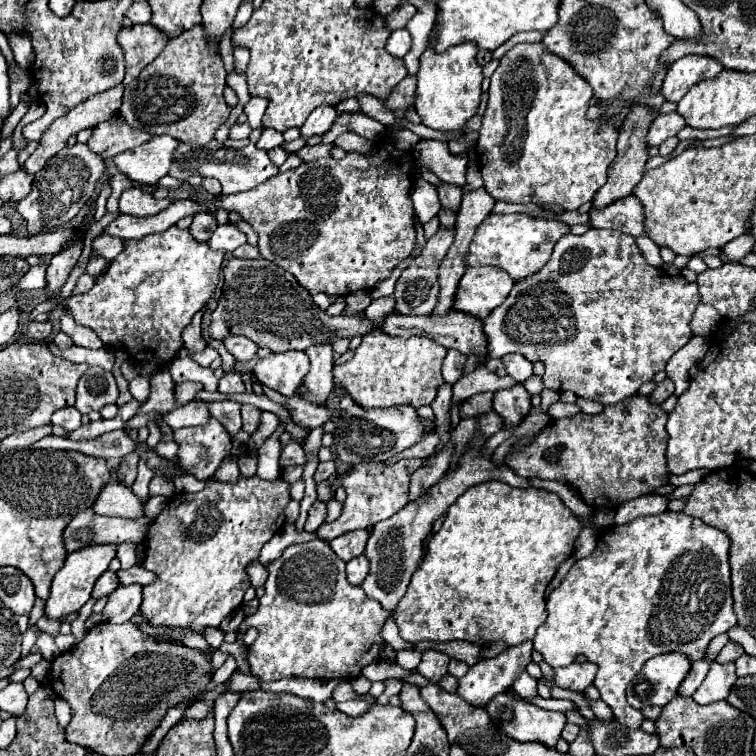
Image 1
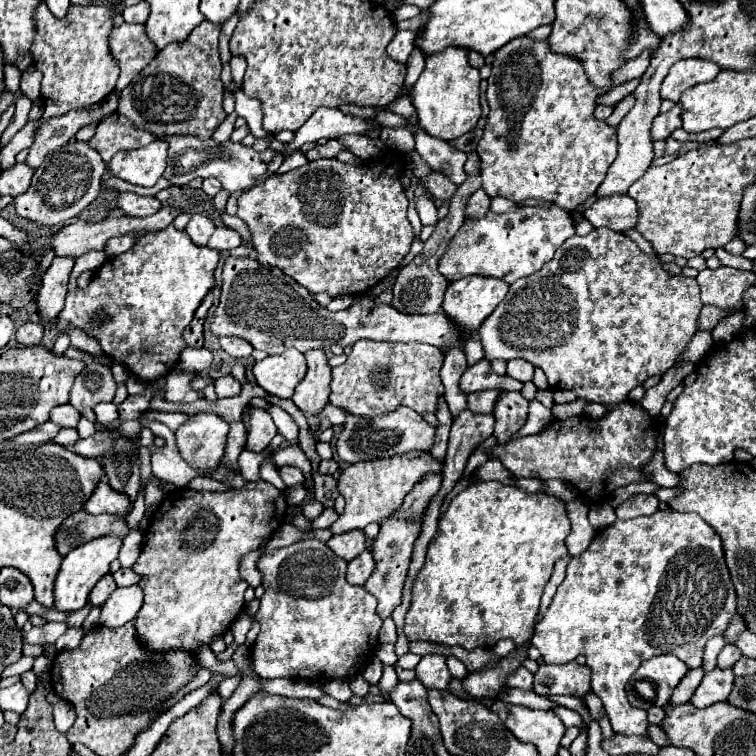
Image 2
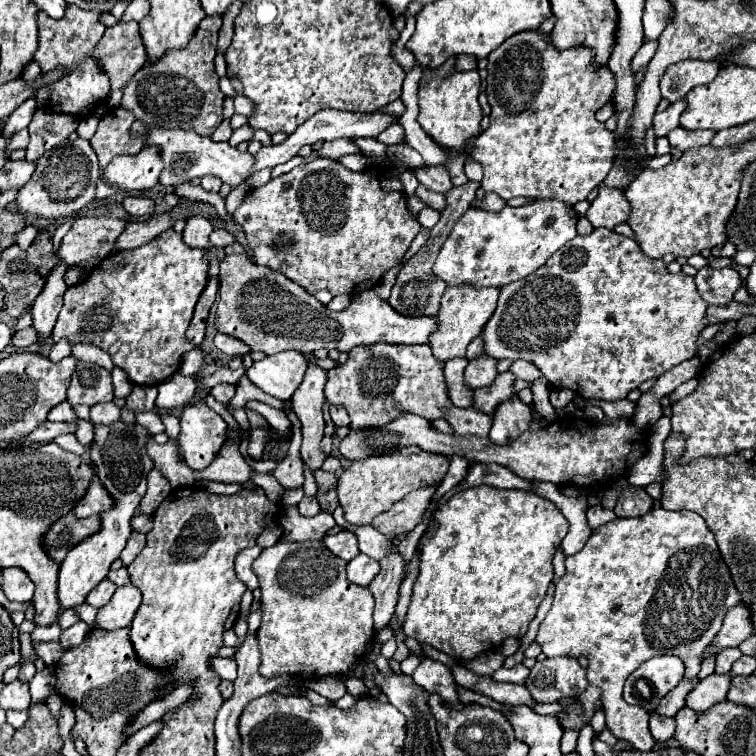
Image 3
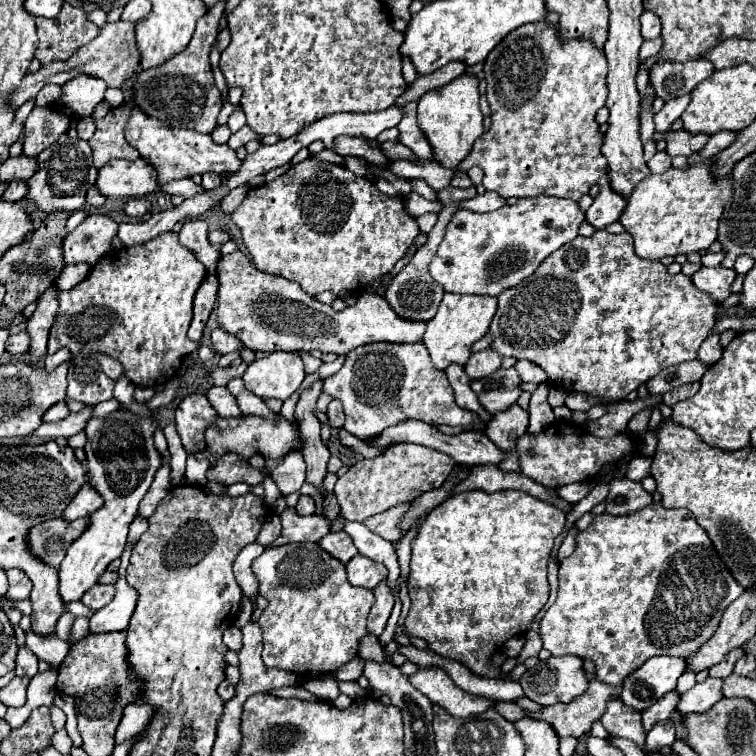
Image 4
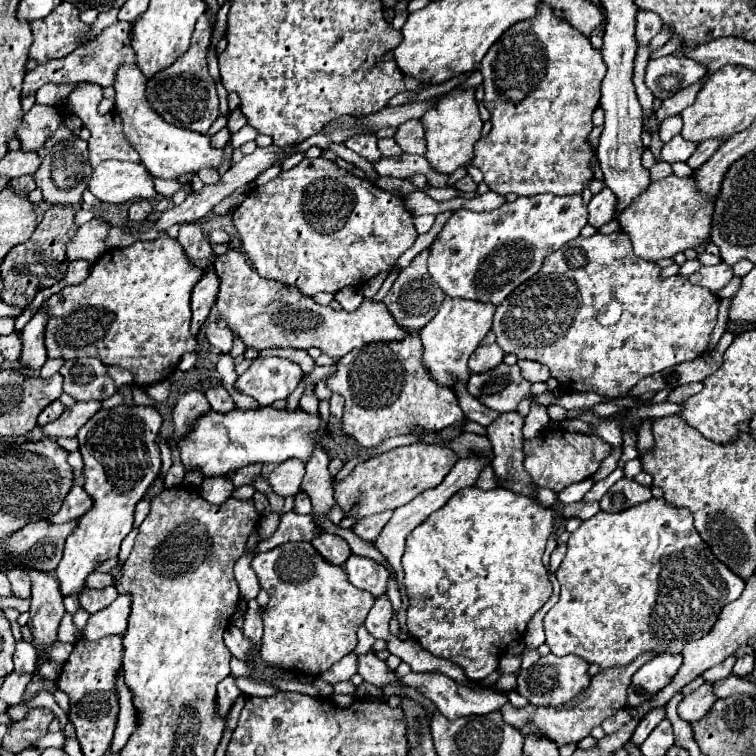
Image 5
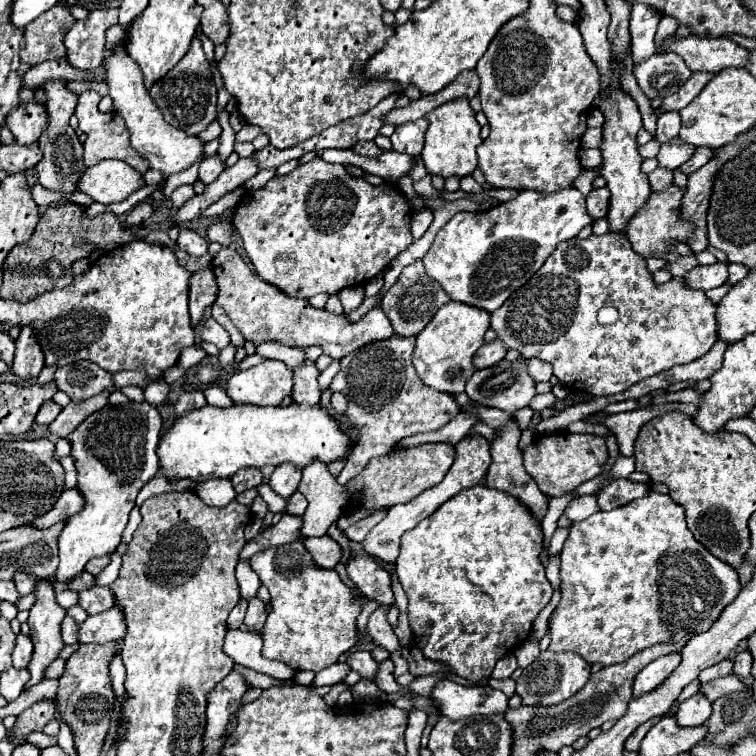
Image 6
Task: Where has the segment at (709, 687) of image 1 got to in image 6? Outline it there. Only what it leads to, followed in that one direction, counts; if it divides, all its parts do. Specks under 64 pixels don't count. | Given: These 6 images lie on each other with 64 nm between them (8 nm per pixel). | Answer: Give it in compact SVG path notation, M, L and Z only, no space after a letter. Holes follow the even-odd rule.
M694 694L692 698L688 698L686 702L680 704L680 708L676 712L676 722L680 726L700 726L708 720L710 712L712 712L710 700L706 700L700 694Z

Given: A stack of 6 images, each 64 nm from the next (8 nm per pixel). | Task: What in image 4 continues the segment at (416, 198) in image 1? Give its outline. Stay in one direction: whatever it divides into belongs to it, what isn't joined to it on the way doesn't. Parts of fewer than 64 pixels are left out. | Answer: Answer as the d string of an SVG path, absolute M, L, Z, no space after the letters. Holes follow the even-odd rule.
M422 214L422 216L416 218L416 222L418 222L418 226L420 226L420 232L424 232L424 234L428 234L428 232L434 228L436 220L438 220L436 214Z

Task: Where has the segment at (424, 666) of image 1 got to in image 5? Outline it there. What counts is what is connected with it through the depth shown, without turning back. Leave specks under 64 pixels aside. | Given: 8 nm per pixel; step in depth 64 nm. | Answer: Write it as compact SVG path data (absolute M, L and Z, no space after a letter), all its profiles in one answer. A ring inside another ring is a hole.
M406 674L400 678L402 684L406 686L414 686L418 688L426 698L430 698L436 708L448 718L448 720L458 720L462 716L484 716L488 712L494 712L494 710L500 710L508 698L500 692L494 692L492 688L468 688L464 684L458 684L458 682L452 682L448 676L444 674Z

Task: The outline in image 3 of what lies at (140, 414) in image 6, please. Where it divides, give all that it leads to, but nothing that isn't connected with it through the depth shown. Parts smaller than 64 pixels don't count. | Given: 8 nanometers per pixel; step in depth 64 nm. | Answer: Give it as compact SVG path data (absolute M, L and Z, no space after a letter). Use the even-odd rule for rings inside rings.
M116 420L112 424L94 424L94 440L90 446L90 460L96 468L96 476L104 484L106 492L112 496L114 506L108 512L98 514L100 518L100 530L92 536L84 538L80 544L76 544L60 564L58 574L58 598L62 608L74 608L78 604L84 604L88 592L100 584L110 564L120 558L120 552L126 546L126 540L132 532L130 518L134 510L138 508L142 496L146 494L146 478L150 470L154 468L154 460L150 458L146 450L146 442L150 438L150 432L140 426L138 422L126 424L124 420Z

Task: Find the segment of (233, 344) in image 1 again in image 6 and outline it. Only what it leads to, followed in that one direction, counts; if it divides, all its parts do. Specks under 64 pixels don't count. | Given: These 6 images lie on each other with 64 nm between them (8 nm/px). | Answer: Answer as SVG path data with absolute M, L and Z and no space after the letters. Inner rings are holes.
M214 318L204 320L204 324L202 324L202 338L204 338L206 342L216 344L218 348L228 346L228 342L230 342L230 334L228 334Z

